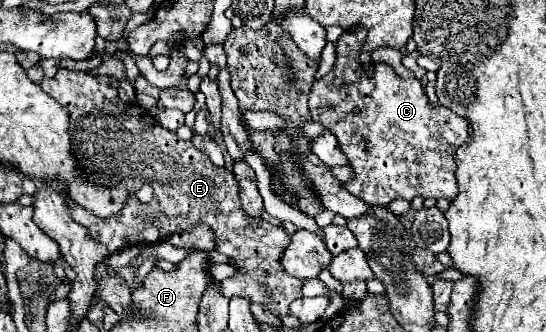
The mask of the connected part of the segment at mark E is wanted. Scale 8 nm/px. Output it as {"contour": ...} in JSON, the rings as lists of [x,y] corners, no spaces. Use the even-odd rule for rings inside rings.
{"contour":[[[60,68],[54,78],[44,78],[40,84],[44,92],[70,112],[72,150],[86,178],[100,186],[122,186],[132,192],[122,212],[108,220],[96,218],[64,196],[72,218],[86,226],[92,238],[110,252],[162,242],[176,232],[186,232],[206,222],[216,232],[216,252],[234,258],[241,272],[241,276],[228,279],[228,285],[225,280],[220,282],[221,294],[227,298],[250,298],[256,304],[264,304],[274,316],[288,316],[290,302],[302,296],[302,280],[288,276],[280,268],[280,256],[288,246],[290,234],[284,228],[244,216],[234,172],[214,166],[190,140],[180,140],[176,132],[162,128],[148,110],[122,102],[118,98],[118,84],[112,76],[90,76],[66,68]],[[144,184],[154,188],[154,198],[148,204],[140,204],[134,196]]]}

